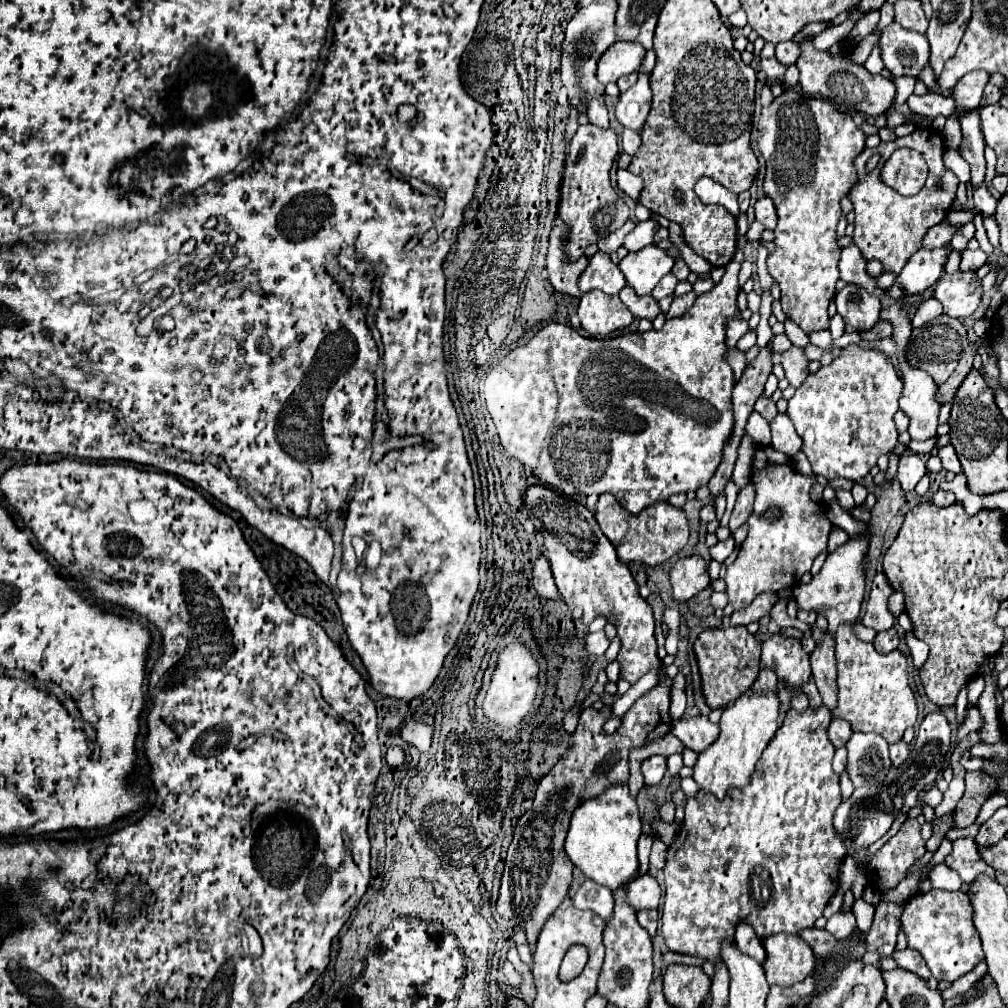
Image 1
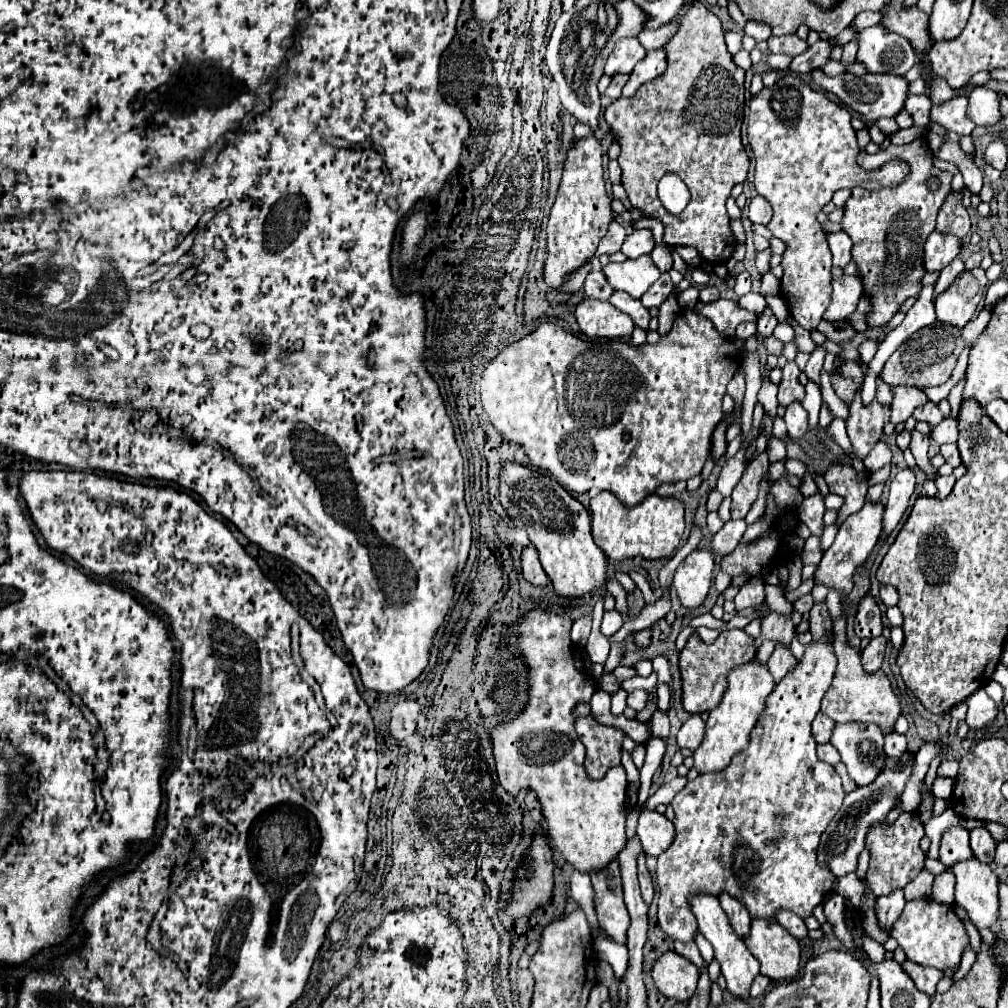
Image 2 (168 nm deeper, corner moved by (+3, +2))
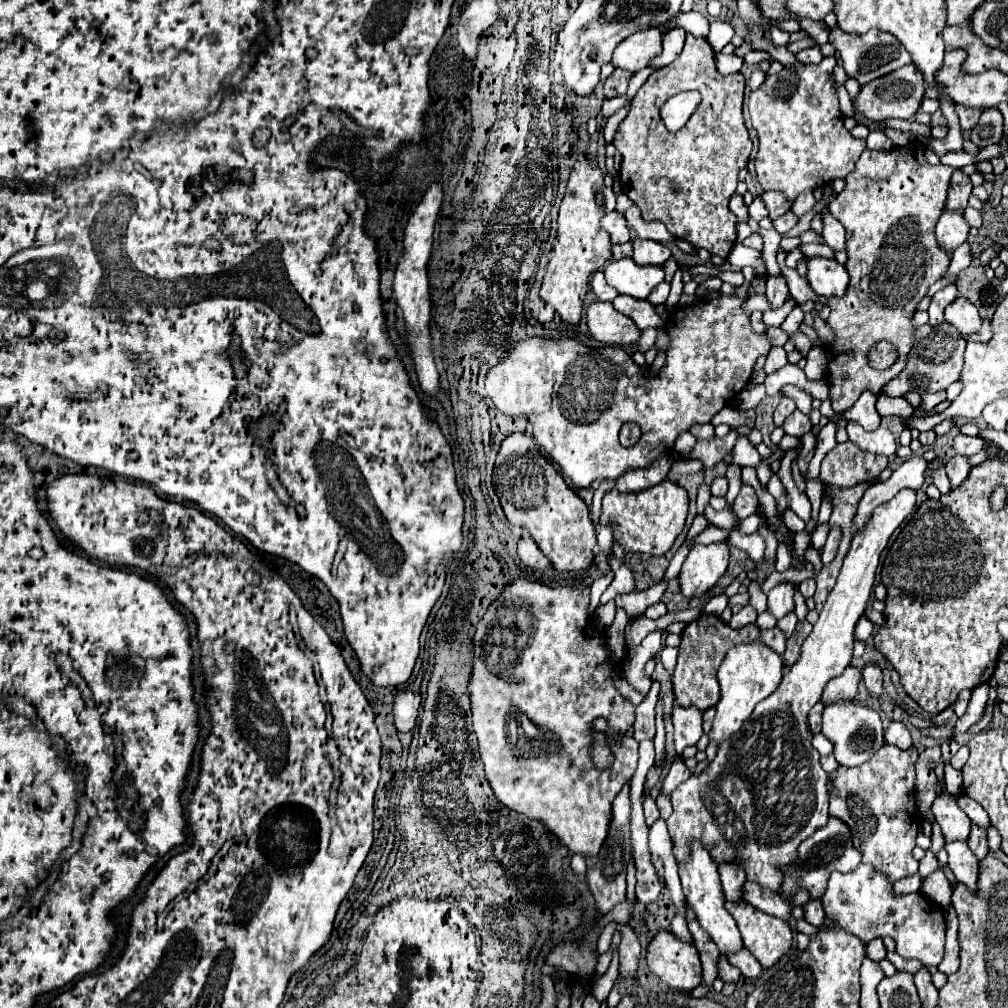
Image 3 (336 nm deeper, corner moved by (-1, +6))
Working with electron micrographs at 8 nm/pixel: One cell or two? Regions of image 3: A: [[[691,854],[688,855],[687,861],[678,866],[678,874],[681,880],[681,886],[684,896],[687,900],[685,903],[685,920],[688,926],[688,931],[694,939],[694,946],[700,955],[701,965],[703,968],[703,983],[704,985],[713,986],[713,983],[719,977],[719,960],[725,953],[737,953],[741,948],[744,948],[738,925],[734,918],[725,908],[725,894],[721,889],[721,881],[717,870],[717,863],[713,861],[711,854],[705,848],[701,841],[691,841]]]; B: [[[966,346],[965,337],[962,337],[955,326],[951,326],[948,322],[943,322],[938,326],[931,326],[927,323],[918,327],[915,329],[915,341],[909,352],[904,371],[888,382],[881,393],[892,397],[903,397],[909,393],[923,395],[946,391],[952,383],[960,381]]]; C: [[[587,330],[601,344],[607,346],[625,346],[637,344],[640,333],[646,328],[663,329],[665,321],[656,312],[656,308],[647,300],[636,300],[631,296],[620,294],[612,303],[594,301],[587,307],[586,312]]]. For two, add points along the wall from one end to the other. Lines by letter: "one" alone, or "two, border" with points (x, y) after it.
A: two, border (687, 902), (696, 916), (696, 921), (723, 954)
B: one
C: two, border (611, 303), (618, 311), (629, 317), (636, 327), (641, 330)

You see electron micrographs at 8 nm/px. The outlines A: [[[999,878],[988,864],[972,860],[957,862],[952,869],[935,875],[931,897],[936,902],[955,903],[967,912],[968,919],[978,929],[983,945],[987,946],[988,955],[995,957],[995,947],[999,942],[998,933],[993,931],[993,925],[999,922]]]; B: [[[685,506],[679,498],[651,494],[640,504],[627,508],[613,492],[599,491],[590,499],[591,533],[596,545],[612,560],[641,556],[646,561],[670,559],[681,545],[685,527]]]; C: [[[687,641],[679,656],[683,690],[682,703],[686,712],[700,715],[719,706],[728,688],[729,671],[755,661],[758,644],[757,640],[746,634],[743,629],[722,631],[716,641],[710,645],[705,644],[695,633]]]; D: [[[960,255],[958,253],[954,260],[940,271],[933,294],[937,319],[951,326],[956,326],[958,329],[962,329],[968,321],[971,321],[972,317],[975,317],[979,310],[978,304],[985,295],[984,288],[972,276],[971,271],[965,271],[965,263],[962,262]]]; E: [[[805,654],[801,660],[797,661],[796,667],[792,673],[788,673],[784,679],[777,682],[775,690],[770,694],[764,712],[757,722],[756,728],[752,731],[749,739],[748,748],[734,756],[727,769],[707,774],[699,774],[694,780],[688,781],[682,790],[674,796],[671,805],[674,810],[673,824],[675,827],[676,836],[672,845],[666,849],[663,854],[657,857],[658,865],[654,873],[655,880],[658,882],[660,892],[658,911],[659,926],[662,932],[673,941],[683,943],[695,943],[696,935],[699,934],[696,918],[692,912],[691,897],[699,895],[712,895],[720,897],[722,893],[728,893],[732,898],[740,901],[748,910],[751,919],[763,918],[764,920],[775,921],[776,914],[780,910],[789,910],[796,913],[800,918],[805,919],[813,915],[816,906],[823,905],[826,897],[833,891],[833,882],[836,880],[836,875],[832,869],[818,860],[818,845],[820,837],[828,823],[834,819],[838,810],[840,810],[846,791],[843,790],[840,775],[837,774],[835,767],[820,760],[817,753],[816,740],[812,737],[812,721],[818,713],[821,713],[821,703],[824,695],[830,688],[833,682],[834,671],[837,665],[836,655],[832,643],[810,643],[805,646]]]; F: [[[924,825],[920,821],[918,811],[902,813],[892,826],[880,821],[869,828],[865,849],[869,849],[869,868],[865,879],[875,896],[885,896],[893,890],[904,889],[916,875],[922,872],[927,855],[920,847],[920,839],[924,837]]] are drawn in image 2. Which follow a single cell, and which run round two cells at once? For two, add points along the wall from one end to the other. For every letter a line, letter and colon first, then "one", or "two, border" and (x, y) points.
A: two, border (951, 869), (955, 880), (955, 902)
B: one
C: one
D: two, border (965, 271), (949, 285), (934, 299)
E: one
F: one

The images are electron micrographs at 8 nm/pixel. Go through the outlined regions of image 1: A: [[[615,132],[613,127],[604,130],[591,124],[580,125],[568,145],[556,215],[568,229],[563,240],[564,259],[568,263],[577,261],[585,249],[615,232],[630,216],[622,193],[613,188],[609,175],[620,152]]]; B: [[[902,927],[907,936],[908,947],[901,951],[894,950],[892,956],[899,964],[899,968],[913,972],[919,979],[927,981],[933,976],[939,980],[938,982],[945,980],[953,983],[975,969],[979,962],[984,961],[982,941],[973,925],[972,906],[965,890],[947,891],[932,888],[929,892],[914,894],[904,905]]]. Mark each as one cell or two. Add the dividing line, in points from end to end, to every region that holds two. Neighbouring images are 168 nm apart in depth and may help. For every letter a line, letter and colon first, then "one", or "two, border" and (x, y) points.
A: one
B: two, border (908, 947), (911, 947), (918, 953), (932, 975)

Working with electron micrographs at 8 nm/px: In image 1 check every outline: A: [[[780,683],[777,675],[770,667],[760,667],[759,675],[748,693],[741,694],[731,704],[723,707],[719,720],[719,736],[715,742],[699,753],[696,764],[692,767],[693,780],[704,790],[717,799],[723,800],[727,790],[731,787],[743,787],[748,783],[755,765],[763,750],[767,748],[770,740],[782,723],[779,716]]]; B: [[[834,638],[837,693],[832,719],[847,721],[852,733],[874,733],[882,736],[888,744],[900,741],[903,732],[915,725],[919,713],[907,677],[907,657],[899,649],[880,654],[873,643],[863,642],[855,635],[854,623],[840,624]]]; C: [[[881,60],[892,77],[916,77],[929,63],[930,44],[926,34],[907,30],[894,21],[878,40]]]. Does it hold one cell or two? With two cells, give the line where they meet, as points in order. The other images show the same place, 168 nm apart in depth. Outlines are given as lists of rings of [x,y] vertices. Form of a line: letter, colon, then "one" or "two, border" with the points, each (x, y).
A: two, border (778, 688), (763, 690), (749, 692)
B: one
C: one

